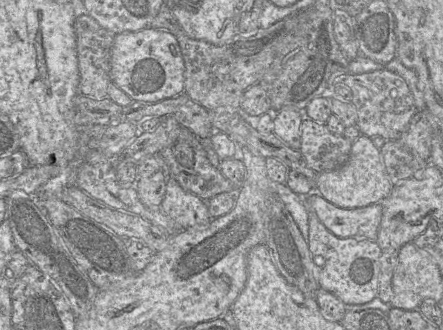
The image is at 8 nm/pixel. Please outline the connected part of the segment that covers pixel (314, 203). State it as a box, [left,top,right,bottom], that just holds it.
[305,191,382,241]

